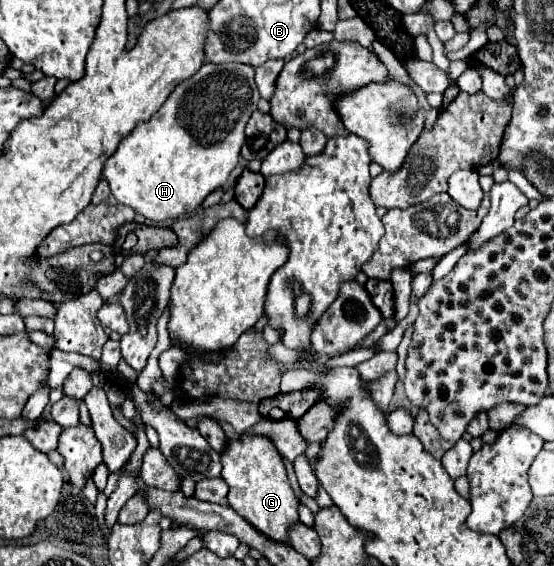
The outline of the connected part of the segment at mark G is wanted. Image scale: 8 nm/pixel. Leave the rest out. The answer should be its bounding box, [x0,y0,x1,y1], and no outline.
[220,434,298,542]

